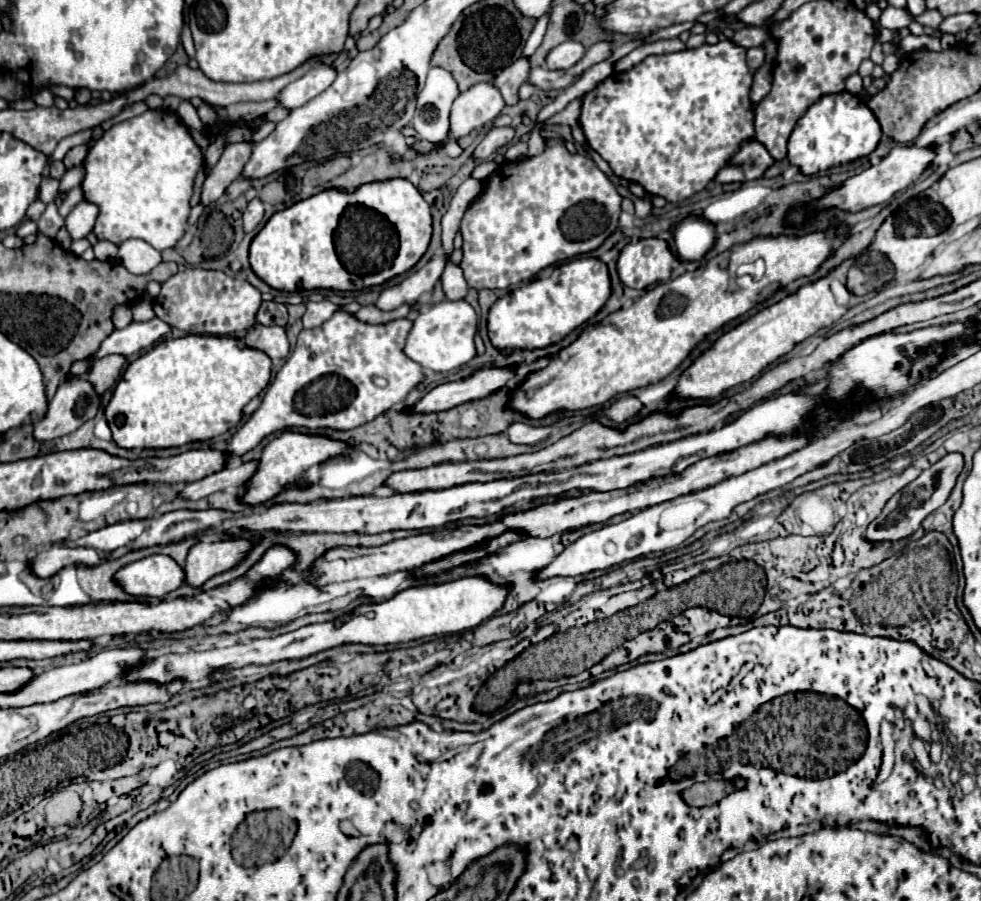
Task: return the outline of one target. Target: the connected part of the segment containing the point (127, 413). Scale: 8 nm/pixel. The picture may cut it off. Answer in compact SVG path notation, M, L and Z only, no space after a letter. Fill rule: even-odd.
M190 334L190 336L184 336L184 338L176 338L176 340L164 340L164 342L156 344L152 350L144 352L140 358L132 360L128 364L126 372L122 374L120 382L116 384L112 400L104 408L108 426L112 428L112 440L120 448L134 450L134 448L172 448L172 446L182 446L182 444L188 444L188 442L200 442L200 440L208 440L208 438L220 436L220 434L228 432L232 426L236 426L240 422L242 408L268 386L268 382L270 382L270 366L272 366L270 358L264 352L260 352L256 348L250 348L242 340L232 338L232 336L194 336L194 334Z

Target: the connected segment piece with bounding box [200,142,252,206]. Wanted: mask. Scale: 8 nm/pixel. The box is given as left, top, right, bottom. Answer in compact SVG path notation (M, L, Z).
M244 142L230 144L222 152L220 160L214 164L214 168L210 170L210 174L202 184L202 194L200 194L202 206L210 206L226 192L226 188L240 176L244 164L248 162L250 152L252 152L252 144L244 144Z

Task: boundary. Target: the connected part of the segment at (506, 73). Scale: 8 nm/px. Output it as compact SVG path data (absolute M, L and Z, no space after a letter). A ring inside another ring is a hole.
M520 58L520 60L512 62L510 66L506 66L498 76L492 78L492 84L500 90L500 94L502 94L502 98L504 98L506 104L512 106L512 104L518 102L516 92L526 82L528 70L530 70L528 60L526 58Z

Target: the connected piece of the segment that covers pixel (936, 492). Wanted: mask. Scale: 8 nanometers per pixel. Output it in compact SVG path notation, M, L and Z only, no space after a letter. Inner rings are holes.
M950 452L944 458L940 458L936 464L926 468L914 482L904 486L900 492L896 492L888 500L882 514L868 526L868 530L866 530L868 540L900 540L900 538L914 534L918 530L920 522L948 500L948 496L956 484L956 478L960 476L962 470L964 470L964 456L960 452Z

